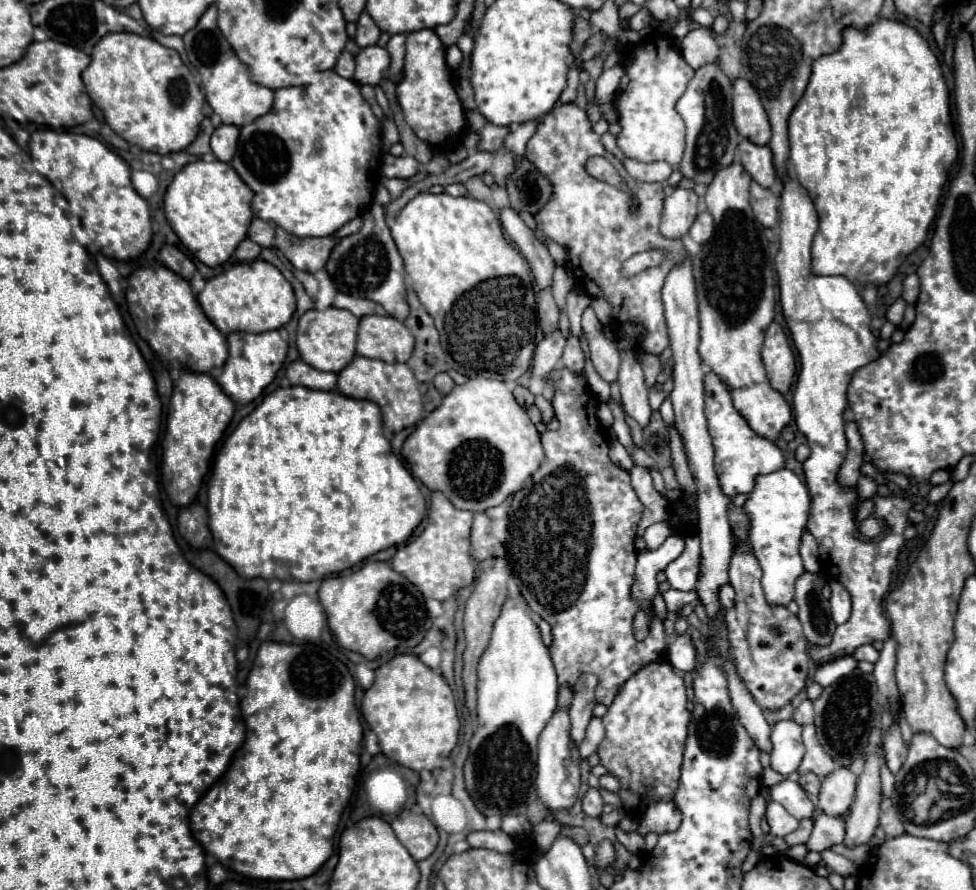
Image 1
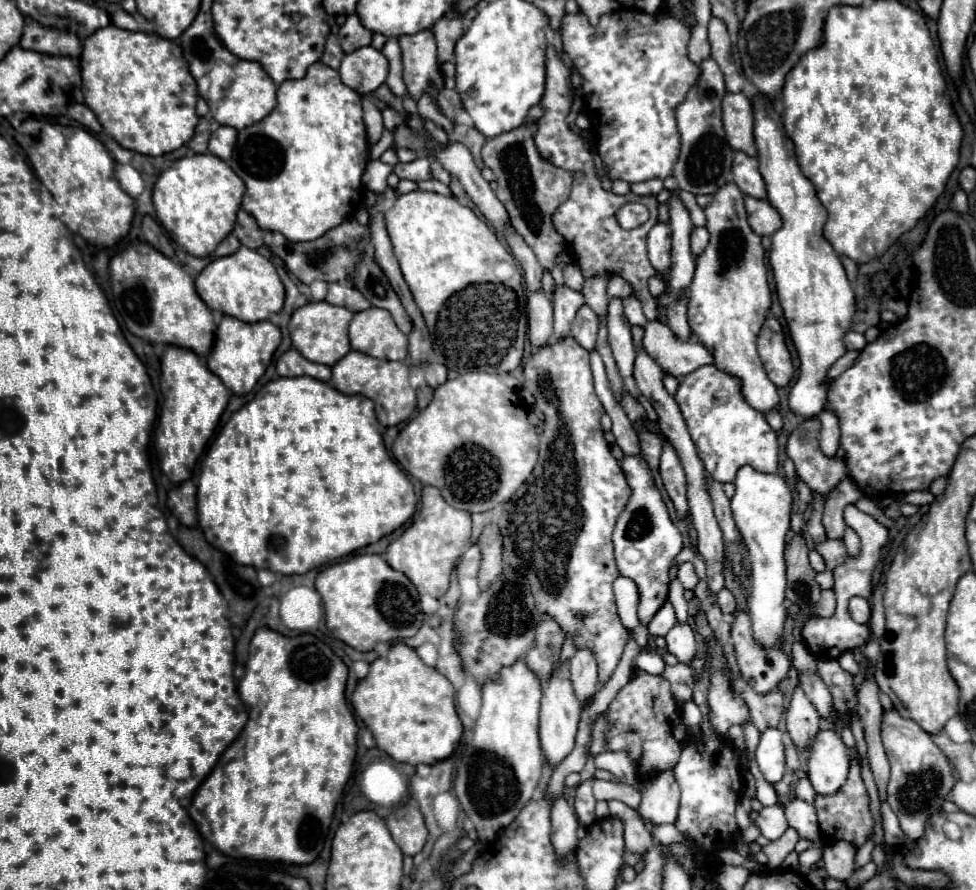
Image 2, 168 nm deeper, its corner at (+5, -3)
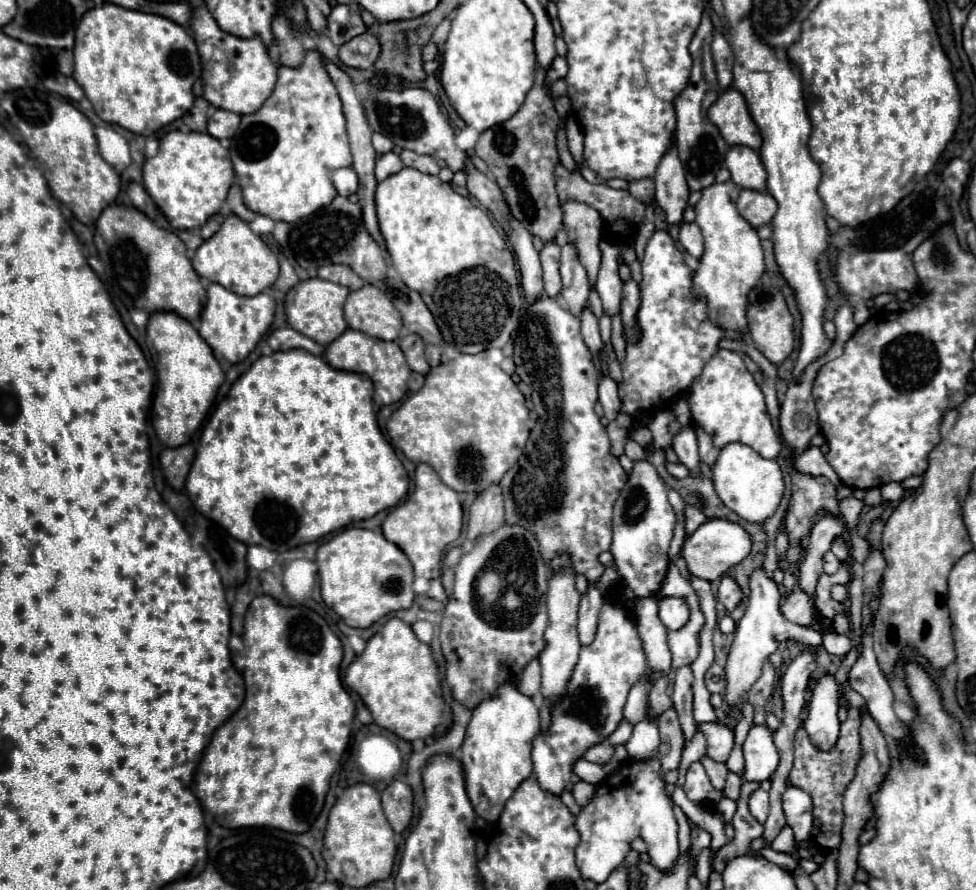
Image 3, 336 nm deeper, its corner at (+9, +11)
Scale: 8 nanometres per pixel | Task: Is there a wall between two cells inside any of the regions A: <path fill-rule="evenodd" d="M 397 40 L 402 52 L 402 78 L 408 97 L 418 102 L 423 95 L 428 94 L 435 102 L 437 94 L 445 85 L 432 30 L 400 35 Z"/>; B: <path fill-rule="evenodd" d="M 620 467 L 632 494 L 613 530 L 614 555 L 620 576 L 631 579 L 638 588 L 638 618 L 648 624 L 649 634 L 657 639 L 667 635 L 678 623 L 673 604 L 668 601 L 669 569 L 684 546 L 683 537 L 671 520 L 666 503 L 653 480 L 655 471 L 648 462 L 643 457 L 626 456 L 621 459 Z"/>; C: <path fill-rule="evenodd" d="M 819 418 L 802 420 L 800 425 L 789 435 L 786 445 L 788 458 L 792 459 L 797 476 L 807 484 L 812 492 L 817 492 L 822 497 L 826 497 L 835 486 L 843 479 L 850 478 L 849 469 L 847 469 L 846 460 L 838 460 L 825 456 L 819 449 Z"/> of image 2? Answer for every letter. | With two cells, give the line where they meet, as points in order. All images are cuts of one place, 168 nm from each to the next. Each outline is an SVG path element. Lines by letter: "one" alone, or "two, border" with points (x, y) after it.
A: one
B: two, border (667, 601), (652, 615), (648, 623)
C: one

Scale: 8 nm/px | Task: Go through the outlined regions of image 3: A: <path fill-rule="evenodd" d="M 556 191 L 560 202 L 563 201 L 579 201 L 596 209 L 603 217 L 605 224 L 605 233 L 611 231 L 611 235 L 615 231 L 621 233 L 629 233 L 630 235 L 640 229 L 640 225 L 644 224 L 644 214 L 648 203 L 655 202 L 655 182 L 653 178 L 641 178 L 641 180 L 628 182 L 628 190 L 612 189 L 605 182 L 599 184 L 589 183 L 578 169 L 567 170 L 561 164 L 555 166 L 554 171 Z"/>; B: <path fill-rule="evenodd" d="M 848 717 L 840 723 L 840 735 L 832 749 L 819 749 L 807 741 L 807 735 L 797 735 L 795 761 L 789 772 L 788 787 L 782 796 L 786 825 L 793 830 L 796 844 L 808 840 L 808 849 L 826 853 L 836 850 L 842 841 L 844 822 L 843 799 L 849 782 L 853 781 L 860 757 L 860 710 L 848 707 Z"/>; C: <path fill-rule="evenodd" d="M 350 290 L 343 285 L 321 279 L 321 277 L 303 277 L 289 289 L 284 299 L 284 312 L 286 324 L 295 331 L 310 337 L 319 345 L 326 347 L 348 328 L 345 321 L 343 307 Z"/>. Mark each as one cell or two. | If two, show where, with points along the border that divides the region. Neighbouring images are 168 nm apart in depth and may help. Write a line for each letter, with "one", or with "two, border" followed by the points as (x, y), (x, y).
A: two, border (628, 189), (633, 196), (646, 205)
B: two, border (789, 784), (801, 788), (810, 797), (813, 822), (808, 839)
C: one

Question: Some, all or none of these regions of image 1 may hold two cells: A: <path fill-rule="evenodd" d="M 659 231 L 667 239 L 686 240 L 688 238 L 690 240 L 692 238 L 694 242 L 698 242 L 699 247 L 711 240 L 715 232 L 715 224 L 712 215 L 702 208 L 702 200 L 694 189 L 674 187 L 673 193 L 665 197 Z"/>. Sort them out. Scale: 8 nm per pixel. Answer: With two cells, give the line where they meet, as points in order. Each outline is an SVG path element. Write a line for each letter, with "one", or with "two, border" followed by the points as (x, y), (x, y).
A: two, border (702, 208), (691, 223), (687, 232), (688, 237)

